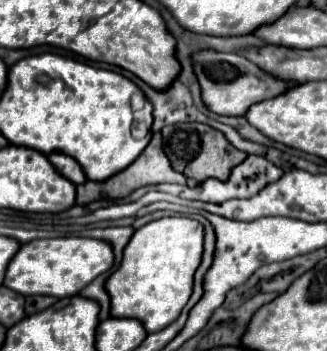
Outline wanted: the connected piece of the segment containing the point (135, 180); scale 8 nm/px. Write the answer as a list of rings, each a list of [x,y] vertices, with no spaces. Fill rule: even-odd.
[[[154,133],[154,135],[152,135],[152,141],[150,141],[148,147],[140,153],[140,157],[136,159],[136,163],[128,165],[124,171],[116,173],[112,179],[106,179],[106,181],[102,181],[102,183],[86,181],[86,183],[78,185],[78,187],[76,187],[76,191],[78,191],[76,203],[78,203],[78,205],[86,205],[86,203],[90,203],[90,201],[100,199],[102,195],[108,195],[108,197],[112,197],[112,199],[120,199],[120,197],[130,195],[130,193],[132,193],[134,189],[138,189],[138,187],[156,185],[156,183],[182,183],[182,185],[186,183],[184,175],[180,175],[178,171],[174,171],[174,169],[170,167],[170,161],[168,161],[166,153],[162,151],[162,135],[160,135],[160,133]]]

